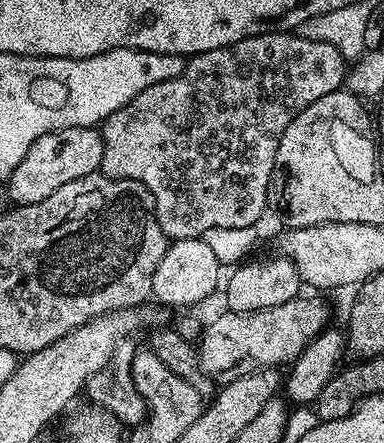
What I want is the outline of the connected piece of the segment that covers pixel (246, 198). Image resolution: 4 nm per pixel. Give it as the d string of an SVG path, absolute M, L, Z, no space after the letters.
M274 30L271 32L260 32L257 36L248 36L239 42L235 42L231 46L223 46L219 50L207 50L203 54L192 57L186 63L184 72L181 75L171 78L167 82L159 82L155 86L147 86L147 90L143 90L143 94L139 94L135 98L131 98L131 102L127 106L123 106L119 110L115 110L115 114L111 114L100 125L99 131L103 138L103 162L100 166L100 171L104 175L109 176L113 180L138 180L143 186L147 186L147 190L151 190L153 201L155 202L155 214L159 226L163 230L163 234L170 241L174 240L196 240L204 237L207 230L215 230L219 226L251 226L258 223L262 218L261 215L265 212L265 203L269 200L269 188L271 192L271 181L275 176L275 165L277 162L277 151L279 150L279 138L283 138L283 130L287 130L287 126L291 126L291 122L302 110L311 102L319 102L319 98L323 98L323 94L331 94L338 91L346 83L347 80L347 61L339 54L339 50L335 50L335 46L327 46L327 42L307 42L307 38L298 36L289 30Z

